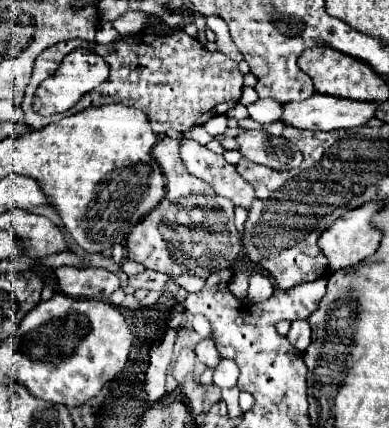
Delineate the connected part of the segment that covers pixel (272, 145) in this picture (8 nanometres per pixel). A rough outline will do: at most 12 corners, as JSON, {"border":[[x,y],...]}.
{"border":[[243,131],[237,141],[245,161],[275,171],[297,169],[295,143],[265,131]]}

